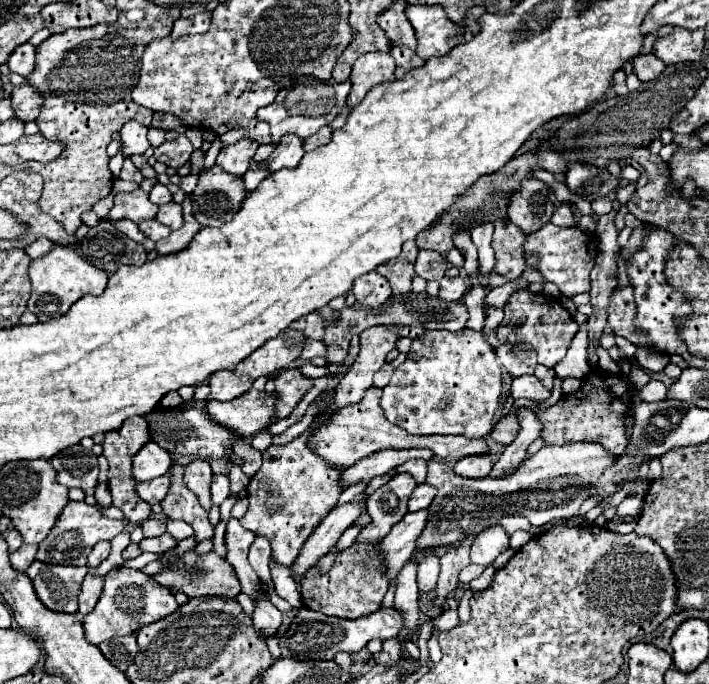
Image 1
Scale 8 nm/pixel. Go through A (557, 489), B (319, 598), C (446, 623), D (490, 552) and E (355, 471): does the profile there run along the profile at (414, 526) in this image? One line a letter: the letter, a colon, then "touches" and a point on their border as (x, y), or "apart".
A: touches (424, 528)
B: touches (385, 572)
C: apart
D: apart
E: apart

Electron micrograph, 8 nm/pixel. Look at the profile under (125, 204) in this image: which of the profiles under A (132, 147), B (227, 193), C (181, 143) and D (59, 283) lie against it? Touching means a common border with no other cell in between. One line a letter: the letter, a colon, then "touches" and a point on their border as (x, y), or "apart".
A: apart
B: apart
C: apart
D: apart

